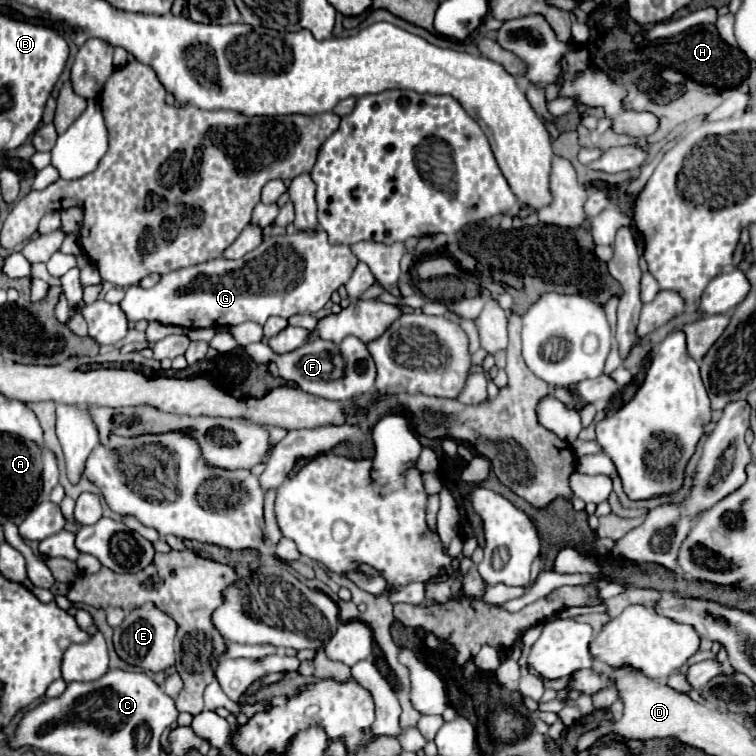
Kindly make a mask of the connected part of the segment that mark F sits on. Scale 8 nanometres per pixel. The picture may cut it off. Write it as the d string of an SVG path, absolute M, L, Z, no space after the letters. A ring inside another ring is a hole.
M346 337L342 343L332 343L332 341L314 341L298 347L296 351L278 355L276 359L280 377L286 381L294 381L302 391L330 399L330 401L348 401L356 397L358 393L364 395L374 389L374 379L376 379L376 367L372 363L372 355L368 355L368 347L360 343L356 337ZM344 365L342 377L336 377L334 367Z

